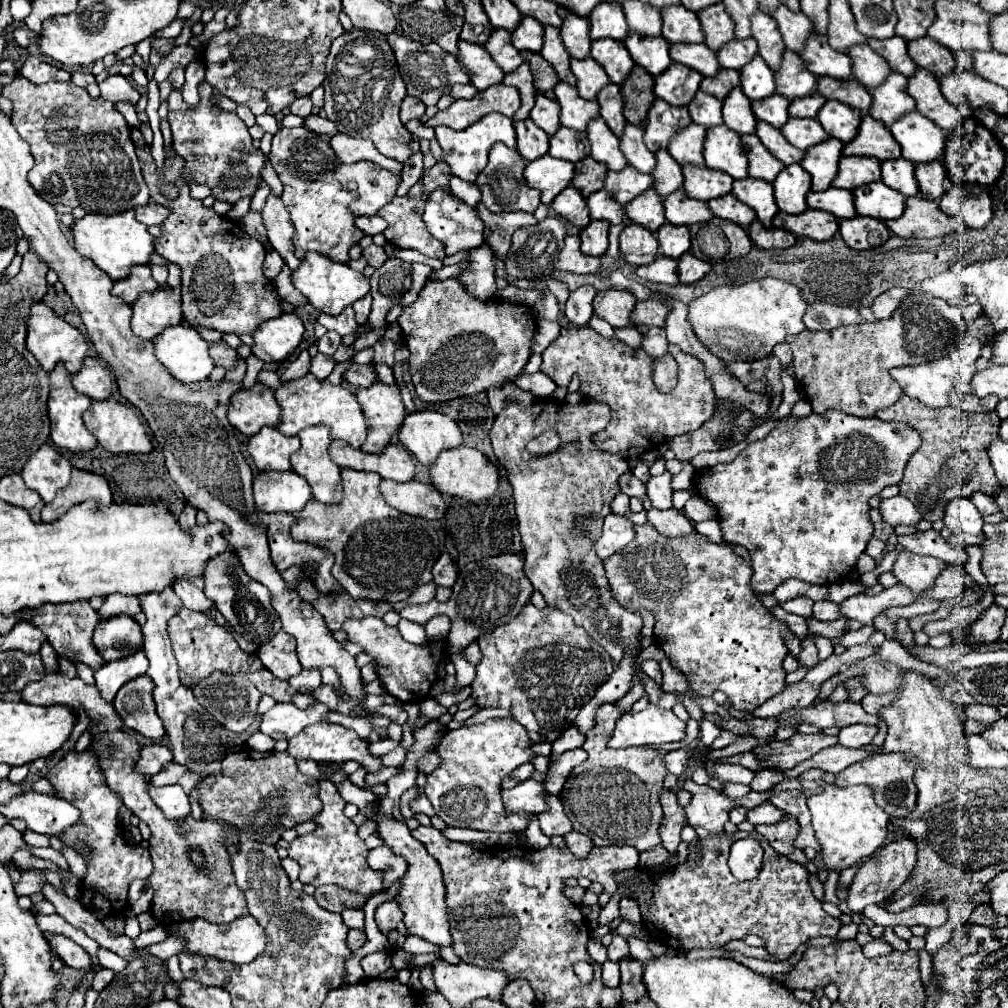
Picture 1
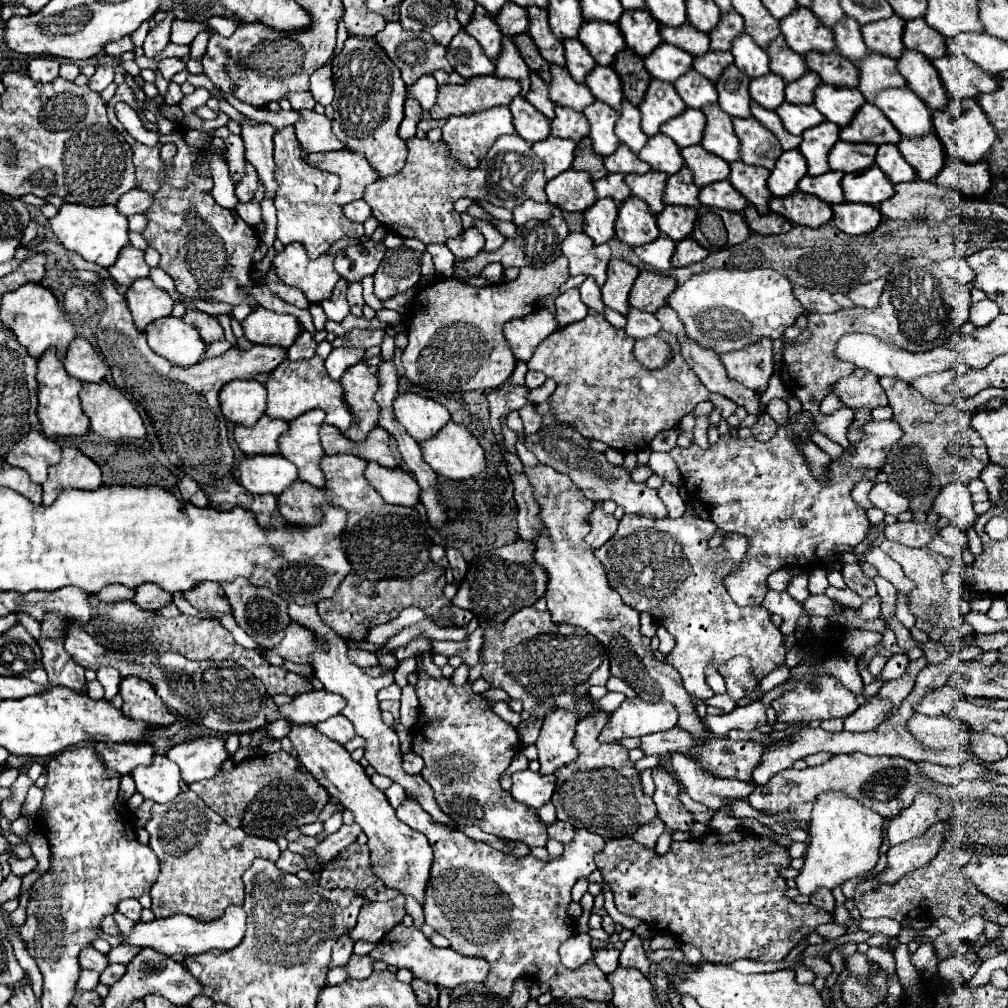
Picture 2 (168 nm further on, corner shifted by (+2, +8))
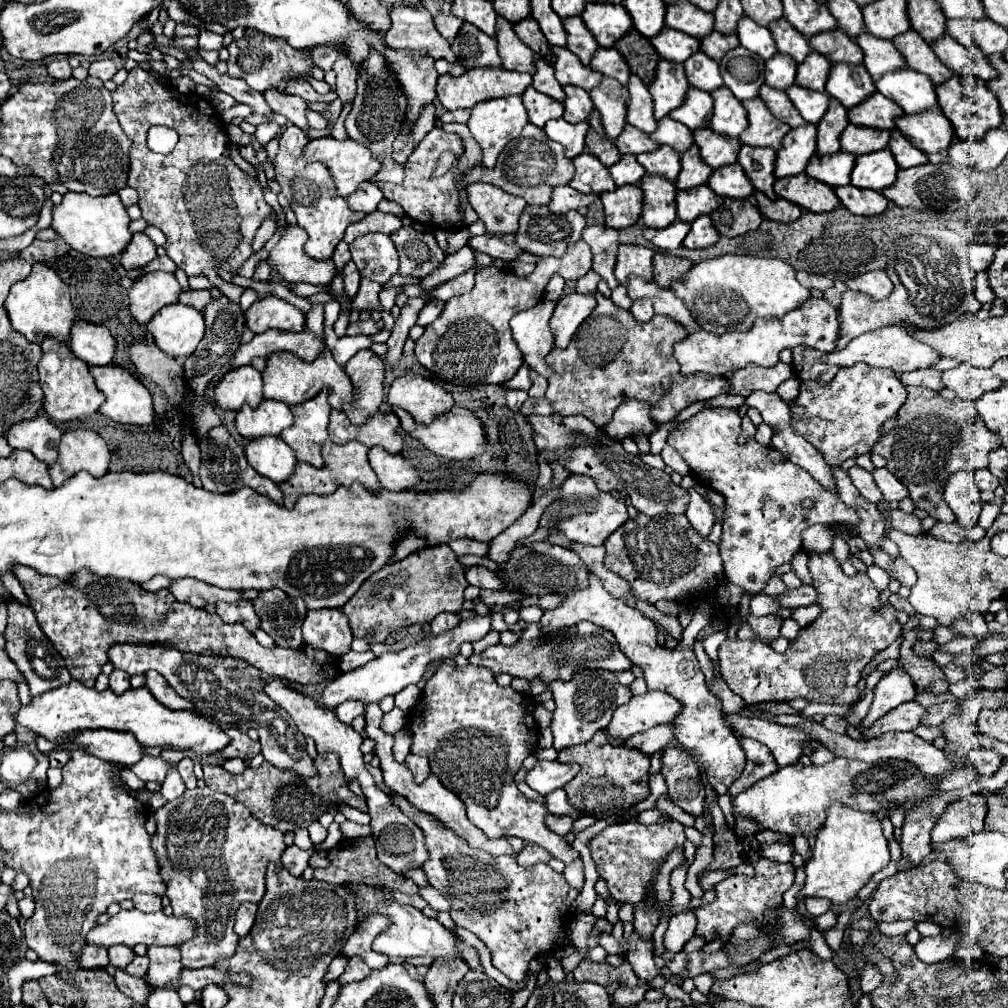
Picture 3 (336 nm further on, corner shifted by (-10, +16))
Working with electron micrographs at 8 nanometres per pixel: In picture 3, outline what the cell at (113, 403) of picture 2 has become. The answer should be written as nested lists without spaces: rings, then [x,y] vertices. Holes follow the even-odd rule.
[[[91,366],[89,368],[97,388],[105,394],[101,412],[119,422],[119,424],[151,424],[153,406],[149,390],[125,368],[109,366]]]

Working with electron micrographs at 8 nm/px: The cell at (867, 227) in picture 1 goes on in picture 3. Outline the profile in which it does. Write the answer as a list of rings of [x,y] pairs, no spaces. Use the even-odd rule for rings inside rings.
[[[843,186],[843,188],[835,188],[835,194],[839,196],[841,204],[857,216],[877,216],[883,214],[887,210],[889,200],[875,192],[875,190],[863,190],[863,188],[855,188],[855,186]]]

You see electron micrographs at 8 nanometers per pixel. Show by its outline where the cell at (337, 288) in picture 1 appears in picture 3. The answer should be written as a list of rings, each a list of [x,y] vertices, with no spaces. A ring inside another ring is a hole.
[[[287,226],[281,240],[269,254],[269,262],[275,264],[279,274],[287,282],[307,282],[315,286],[327,286],[335,278],[337,270],[333,260],[315,260],[305,254],[303,244],[307,232],[299,226]]]

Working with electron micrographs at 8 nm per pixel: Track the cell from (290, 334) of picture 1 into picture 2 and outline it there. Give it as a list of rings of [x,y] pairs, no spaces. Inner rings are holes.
[[[255,308],[243,322],[245,338],[251,344],[269,344],[289,348],[301,332],[301,326],[295,316],[277,314],[267,308]]]

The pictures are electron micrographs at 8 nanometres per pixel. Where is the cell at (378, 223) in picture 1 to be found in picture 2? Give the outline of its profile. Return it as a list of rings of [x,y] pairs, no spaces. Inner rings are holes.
[[[355,200],[353,204],[343,206],[343,212],[353,222],[365,222],[367,218],[371,218],[371,208],[367,208],[365,200]]]

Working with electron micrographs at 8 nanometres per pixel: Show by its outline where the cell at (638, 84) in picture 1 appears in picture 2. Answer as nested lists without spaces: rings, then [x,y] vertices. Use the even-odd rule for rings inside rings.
[[[625,48],[615,56],[613,68],[615,68],[615,72],[619,74],[619,78],[623,82],[623,96],[627,100],[631,100],[631,104],[639,106],[643,96],[645,96],[647,84],[651,82],[651,76],[643,66],[641,56],[637,56],[629,48]]]

